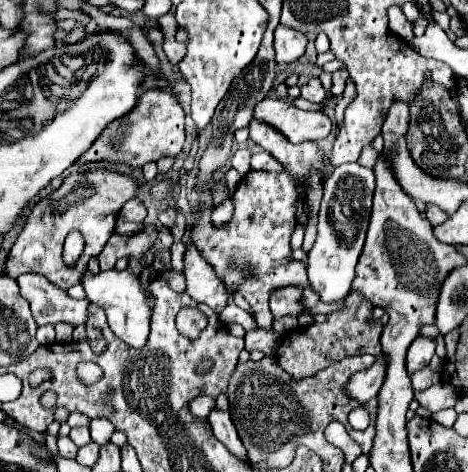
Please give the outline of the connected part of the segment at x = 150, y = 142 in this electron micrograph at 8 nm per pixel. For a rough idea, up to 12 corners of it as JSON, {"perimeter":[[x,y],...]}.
{"perimeter":[[140,92],[78,162],[142,168],[184,146],[184,110]]}

